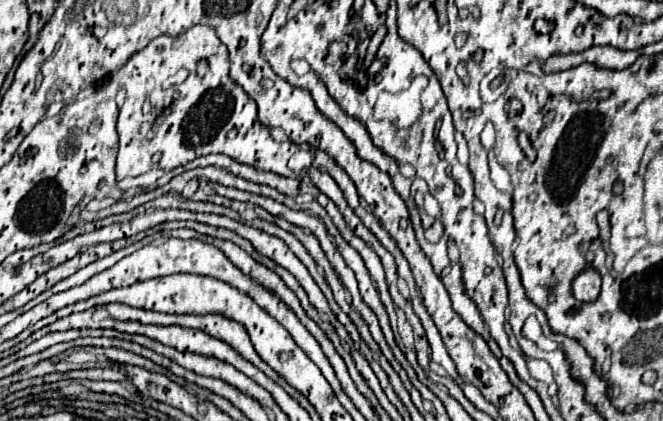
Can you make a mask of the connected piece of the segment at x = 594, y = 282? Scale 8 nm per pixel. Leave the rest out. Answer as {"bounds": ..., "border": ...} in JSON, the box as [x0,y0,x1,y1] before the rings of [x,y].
{"bounds":[573,268,601,302],"border":[[[593,268],[583,270],[573,280],[573,294],[581,302],[593,302],[593,300],[597,300],[599,292],[601,292],[601,276]]]}

